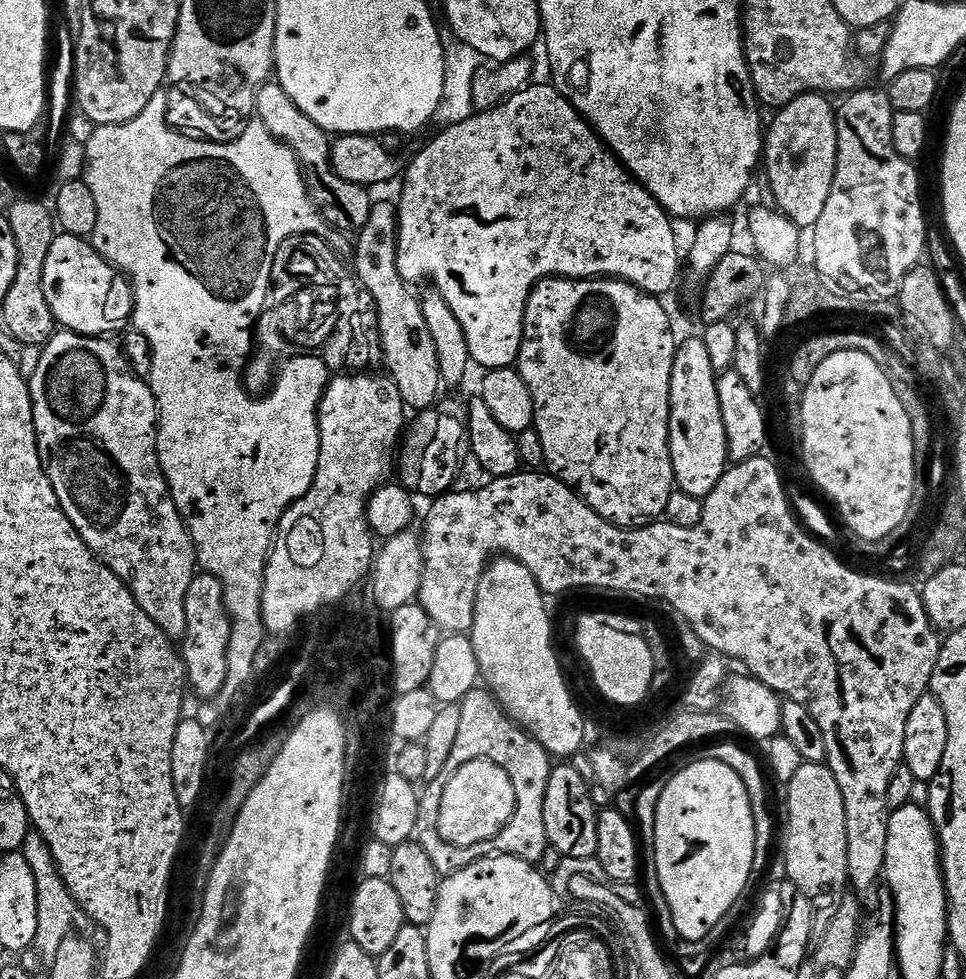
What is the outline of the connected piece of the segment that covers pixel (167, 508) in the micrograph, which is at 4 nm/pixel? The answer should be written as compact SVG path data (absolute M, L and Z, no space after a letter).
M67 330L57 331L56 335L52 337L51 340L48 341L47 344L43 345L42 352L44 354L41 356L40 361L36 364L36 369L33 370L30 387L32 390L32 413L34 414L34 426L36 427L36 443L40 446L40 458L44 461L47 470L48 477L50 478L50 482L54 486L54 494L58 494L58 502L62 506L62 510L66 514L66 518L70 518L70 522L74 526L74 530L78 530L78 534L82 539L86 542L86 546L88 549L94 553L96 557L99 558L100 561L107 566L110 571L112 571L115 576L123 580L128 591L134 594L134 598L138 602L138 606L142 610L146 610L146 614L150 617L150 619L155 622L159 628L161 628L164 633L167 634L169 640L176 642L179 641L178 638L180 636L183 637L185 635L184 627L186 626L186 606L184 603L186 602L186 590L190 590L190 582L194 579L196 575L198 575L198 561L196 558L196 547L194 546L194 542L192 541L192 536L188 533L188 527L184 525L184 519L180 516L180 511L178 510L178 506L174 502L174 498L172 497L172 492L168 489L168 483L166 482L166 478L164 477L164 471L160 468L160 459L158 458L158 454L156 453L156 429L158 427L158 409L156 406L156 399L154 398L154 394L152 393L151 383L147 379L139 380L138 377L132 373L132 368L128 365L128 360L124 357L124 352L119 348L116 344L111 344L113 341L108 338L101 338L99 336L80 336L77 332L70 332Z

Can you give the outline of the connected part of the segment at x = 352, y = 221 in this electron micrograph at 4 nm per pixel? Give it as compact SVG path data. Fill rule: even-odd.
M269 82L262 86L262 90L258 90L254 116L273 138L288 146L300 160L309 196L329 228L337 233L359 234L370 219L374 196L369 189L338 178L338 174L332 168L329 133L318 127L306 114L302 114L302 110L298 110L298 106L284 93L279 82Z

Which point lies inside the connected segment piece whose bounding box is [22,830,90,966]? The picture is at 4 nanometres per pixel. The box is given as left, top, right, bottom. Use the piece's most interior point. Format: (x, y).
(59, 915)

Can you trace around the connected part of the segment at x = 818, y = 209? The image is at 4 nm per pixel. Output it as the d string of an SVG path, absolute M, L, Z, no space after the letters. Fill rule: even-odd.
M808 93L806 95L799 96L794 102L784 105L779 112L775 115L777 116L773 124L769 125L765 135L765 148L764 148L764 170L768 172L768 184L772 187L772 196L776 201L774 201L775 207L779 211L783 212L784 215L790 217L793 222L795 222L802 230L812 230L815 229L816 223L820 218L822 218L822 210L826 210L826 198L830 198L830 186L834 182L834 174L836 173L836 162L837 162L837 124L836 117L837 113L835 107L830 106L829 100L825 95L821 93Z

